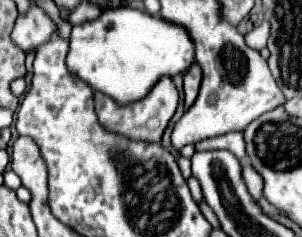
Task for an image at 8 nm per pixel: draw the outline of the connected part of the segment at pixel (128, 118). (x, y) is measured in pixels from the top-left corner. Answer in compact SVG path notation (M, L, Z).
M169 76L159 78L159 82L149 90L149 94L145 98L131 102L131 104L125 104L125 106L117 104L107 94L95 92L95 112L99 116L99 122L105 128L121 132L129 138L141 138L141 140L147 140L147 142L159 142L161 140L163 130L167 128L171 116L175 114L177 102L179 102L179 92L177 92L177 88L175 88L175 84Z

